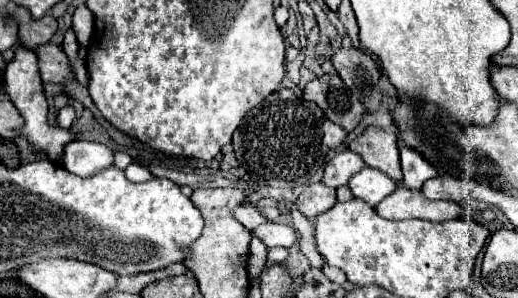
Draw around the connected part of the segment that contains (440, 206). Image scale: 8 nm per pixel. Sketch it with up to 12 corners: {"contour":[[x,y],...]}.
{"contour":[[397,187],[375,211],[383,219],[465,217],[453,201],[431,201],[421,191]]}

